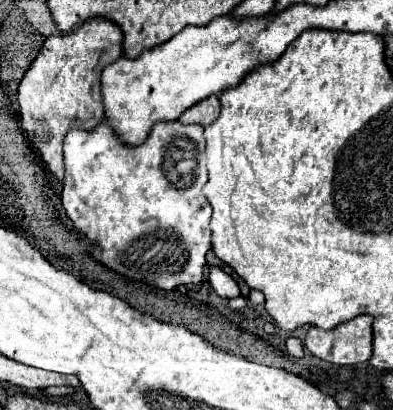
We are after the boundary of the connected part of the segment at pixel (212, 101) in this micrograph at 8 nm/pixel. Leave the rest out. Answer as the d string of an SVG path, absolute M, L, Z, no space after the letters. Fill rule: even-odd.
M209 96L197 104L193 104L191 108L187 108L179 120L185 122L185 124L193 124L193 122L199 122L203 126L209 126L211 122L215 122L215 118L219 116L219 96Z

